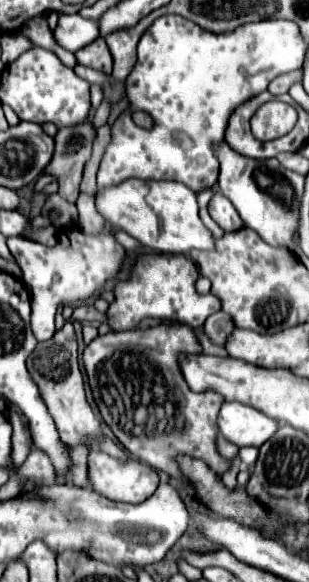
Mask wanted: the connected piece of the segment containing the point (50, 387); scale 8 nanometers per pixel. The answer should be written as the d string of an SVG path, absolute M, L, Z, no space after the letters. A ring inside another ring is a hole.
M66 305L64 309L68 311L68 313L64 313L64 319L66 319L64 327L60 331L56 331L56 335L52 339L38 343L34 353L28 357L28 371L40 387L40 393L48 405L48 411L50 411L56 427L58 427L62 441L68 447L84 445L88 449L96 449L90 443L90 437L100 437L102 431L100 431L100 421L96 419L94 411L90 409L88 399L86 399L84 377L82 377L80 367L78 367L76 335L74 335L74 327L70 321L70 311L74 311L74 307Z

